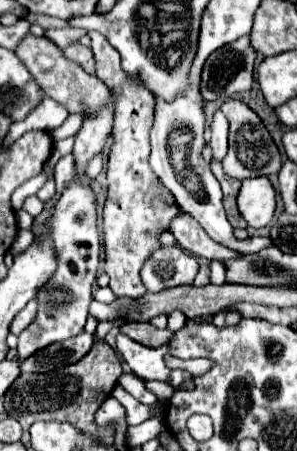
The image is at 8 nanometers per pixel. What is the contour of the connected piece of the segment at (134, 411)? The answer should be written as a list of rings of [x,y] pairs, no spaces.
[[[120,385],[114,387],[112,395],[126,407],[128,425],[140,425],[140,423],[144,423],[146,419],[150,419],[154,415],[164,415],[164,411],[166,411],[166,407],[162,403],[154,403],[154,405],[140,403],[136,397],[132,397],[130,393],[126,393]]]

